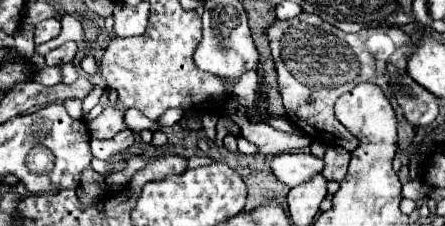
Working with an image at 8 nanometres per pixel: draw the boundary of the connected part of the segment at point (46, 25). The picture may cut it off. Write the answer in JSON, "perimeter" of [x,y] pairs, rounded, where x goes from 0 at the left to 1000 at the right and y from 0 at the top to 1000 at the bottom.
{"perimeter":[[[99,84],[81,111],[76,181],[85,199],[85,190],[103,190],[103,181],[130,164],[130,155],[135,155],[135,93],[130,84]]]}

